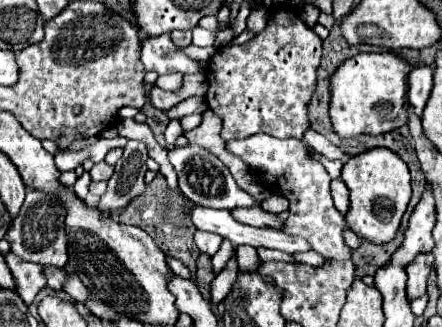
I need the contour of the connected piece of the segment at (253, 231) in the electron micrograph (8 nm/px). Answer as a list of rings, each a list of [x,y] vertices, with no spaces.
[[[193,207],[193,223],[201,231],[217,233],[223,239],[231,241],[233,247],[239,245],[251,245],[251,247],[267,247],[267,249],[279,249],[287,253],[299,253],[299,251],[311,251],[311,245],[297,235],[289,235],[285,231],[275,229],[259,229],[251,225],[243,225],[237,219],[233,219],[231,211],[219,211],[219,209],[203,209]]]

